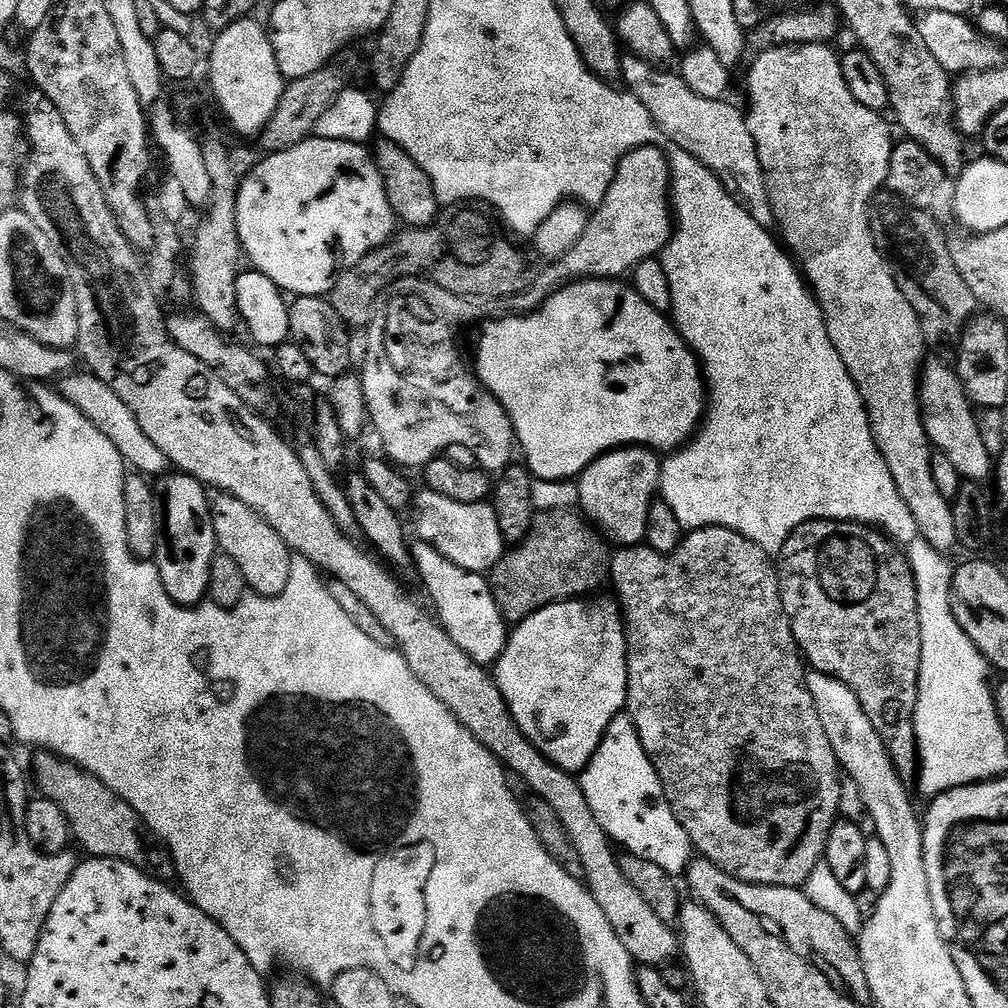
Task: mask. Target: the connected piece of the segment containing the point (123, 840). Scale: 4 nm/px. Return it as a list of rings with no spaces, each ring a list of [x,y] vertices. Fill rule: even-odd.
[[[40,750],[35,754],[32,768],[36,771],[39,795],[54,802],[58,810],[66,814],[75,843],[80,843],[89,857],[121,860],[161,882],[177,879],[176,866],[168,855],[168,849],[148,831],[144,819],[122,797],[110,791],[97,776],[55,752]]]

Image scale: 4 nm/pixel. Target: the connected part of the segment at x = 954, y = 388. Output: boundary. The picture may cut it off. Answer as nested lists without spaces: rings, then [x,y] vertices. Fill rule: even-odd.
[[[929,359],[925,363],[920,373],[920,413],[924,415],[924,429],[929,440],[932,441],[933,449],[946,454],[946,458],[950,458],[950,462],[954,462],[954,467],[958,469],[961,478],[967,478],[972,482],[984,482],[987,481],[987,476],[989,479],[993,475],[994,458],[986,450],[985,443],[982,442],[982,434],[978,432],[978,422],[976,421],[977,413],[962,386],[960,377],[956,374],[955,367],[948,365],[947,368],[940,360]]]

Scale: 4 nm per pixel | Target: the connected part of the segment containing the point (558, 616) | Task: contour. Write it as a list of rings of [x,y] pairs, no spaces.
[[[573,598],[562,600],[558,604],[551,604],[542,610],[538,610],[530,618],[526,618],[521,624],[515,625],[511,629],[508,637],[508,644],[500,659],[494,665],[494,679],[500,688],[500,693],[504,701],[508,703],[510,714],[514,722],[526,734],[526,738],[532,743],[546,759],[554,762],[564,772],[573,774],[583,773],[588,767],[588,763],[594,758],[610,722],[616,716],[625,711],[628,703],[628,637],[624,631],[624,617],[620,610],[620,605],[615,599],[592,600],[596,598]]]

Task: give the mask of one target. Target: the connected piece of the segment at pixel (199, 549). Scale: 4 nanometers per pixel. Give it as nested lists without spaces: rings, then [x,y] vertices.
[[[168,474],[162,483],[164,485],[158,488],[162,505],[162,535],[154,563],[160,569],[162,586],[166,586],[166,594],[170,594],[172,601],[196,606],[209,595],[211,564],[218,555],[210,496],[207,496],[205,485],[195,476]]]

